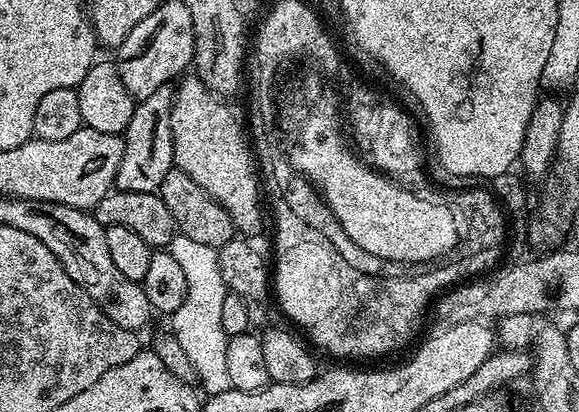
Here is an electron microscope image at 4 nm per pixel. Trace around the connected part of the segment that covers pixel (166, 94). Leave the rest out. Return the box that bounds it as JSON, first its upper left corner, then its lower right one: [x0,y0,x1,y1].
[118,83,175,192]

